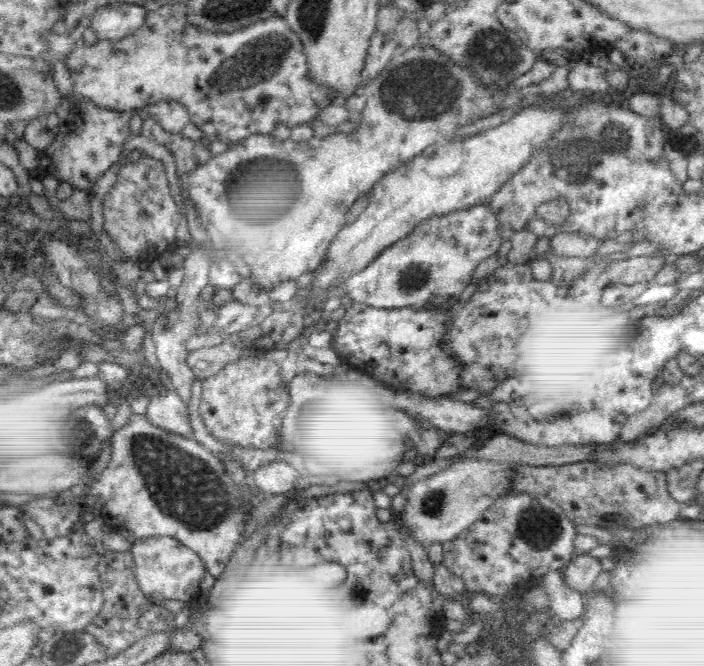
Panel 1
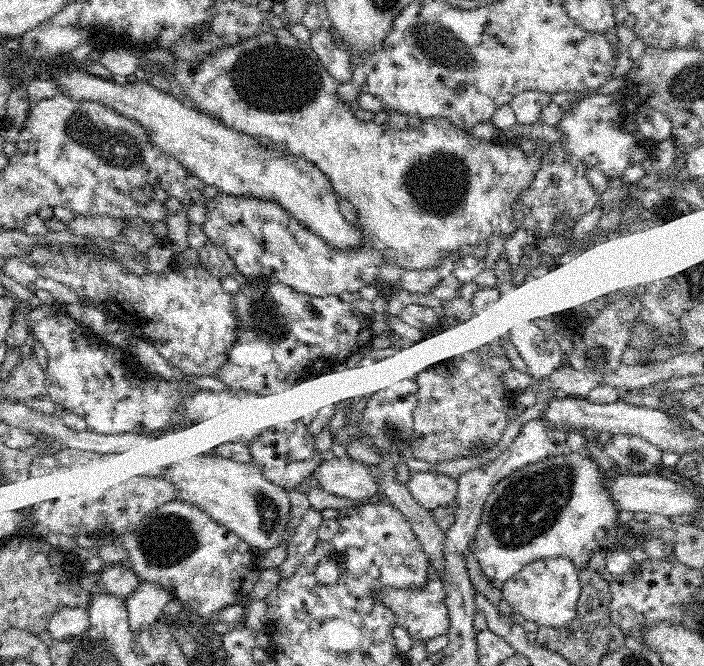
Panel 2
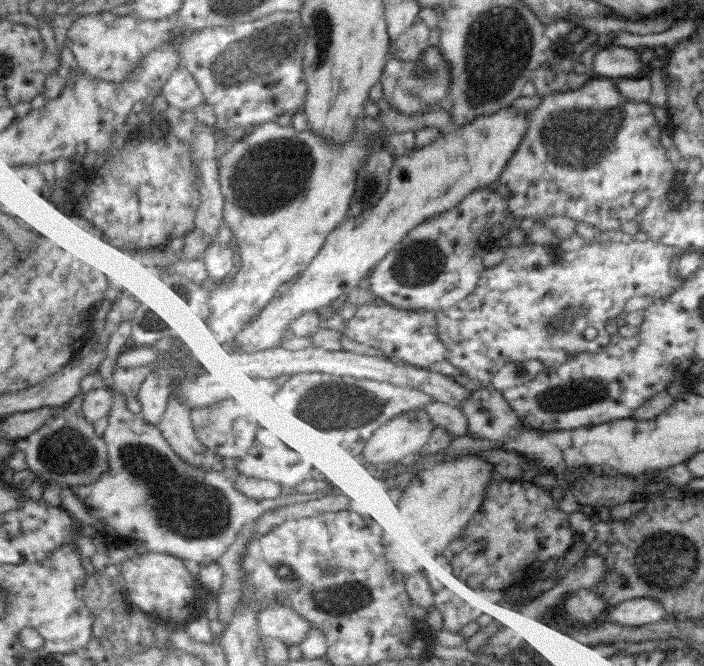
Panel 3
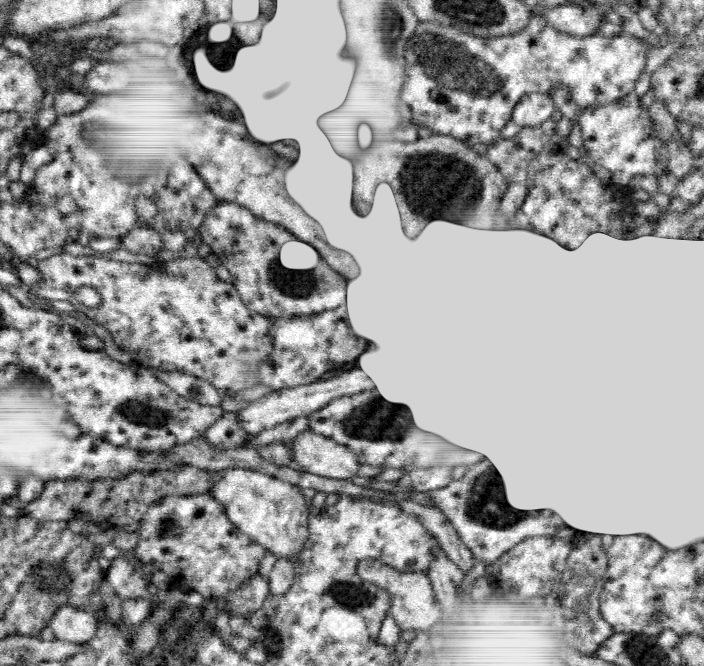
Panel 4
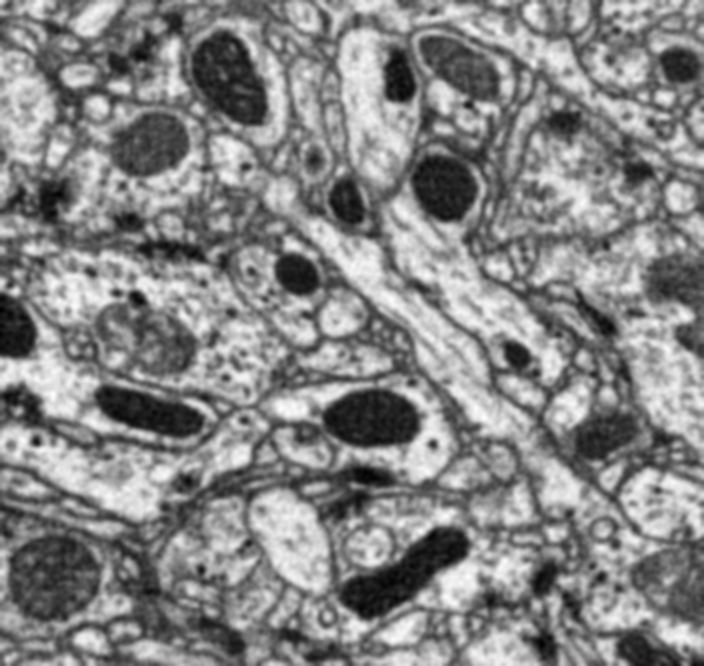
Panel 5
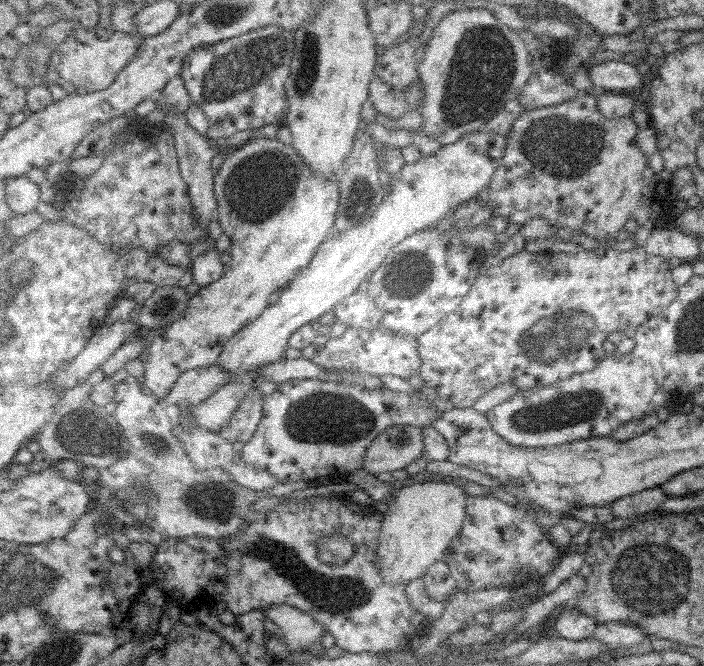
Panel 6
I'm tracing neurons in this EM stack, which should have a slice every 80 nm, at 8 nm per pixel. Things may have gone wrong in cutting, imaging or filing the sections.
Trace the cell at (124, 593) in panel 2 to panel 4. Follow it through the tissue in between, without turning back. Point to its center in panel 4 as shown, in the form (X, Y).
(124, 582)

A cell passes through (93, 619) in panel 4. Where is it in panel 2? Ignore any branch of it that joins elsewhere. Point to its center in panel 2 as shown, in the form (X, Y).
(66, 624)

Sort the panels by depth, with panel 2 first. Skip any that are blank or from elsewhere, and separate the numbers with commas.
2, 1, 4, 3, 6, 5

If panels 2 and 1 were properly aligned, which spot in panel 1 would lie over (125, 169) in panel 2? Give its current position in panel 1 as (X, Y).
(572, 187)

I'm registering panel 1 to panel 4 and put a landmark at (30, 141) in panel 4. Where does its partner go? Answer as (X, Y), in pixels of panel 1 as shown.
(673, 141)

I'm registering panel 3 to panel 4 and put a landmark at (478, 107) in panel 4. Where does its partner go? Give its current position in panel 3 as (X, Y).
(235, 95)

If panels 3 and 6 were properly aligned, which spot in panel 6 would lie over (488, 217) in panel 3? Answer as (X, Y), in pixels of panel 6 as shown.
(479, 228)

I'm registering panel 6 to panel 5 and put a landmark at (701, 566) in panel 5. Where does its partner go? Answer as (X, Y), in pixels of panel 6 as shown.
(2, 566)

